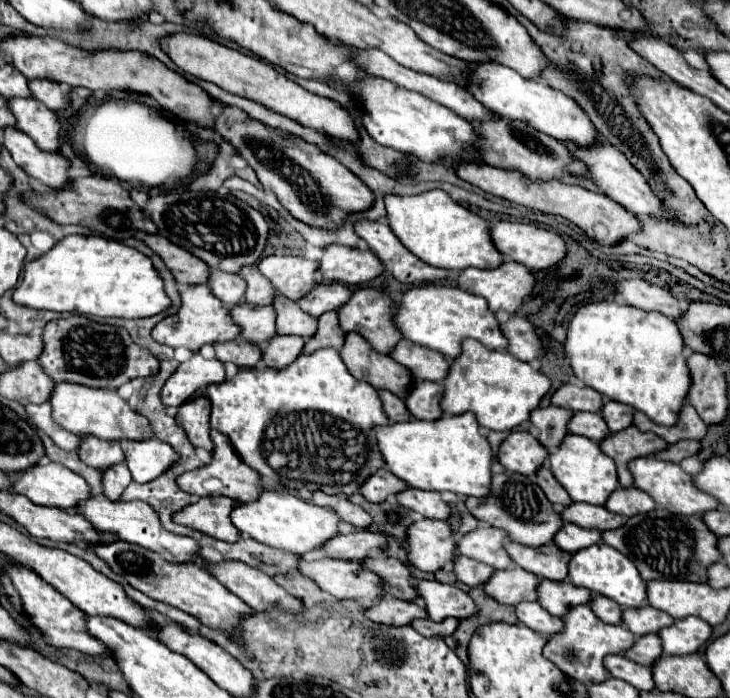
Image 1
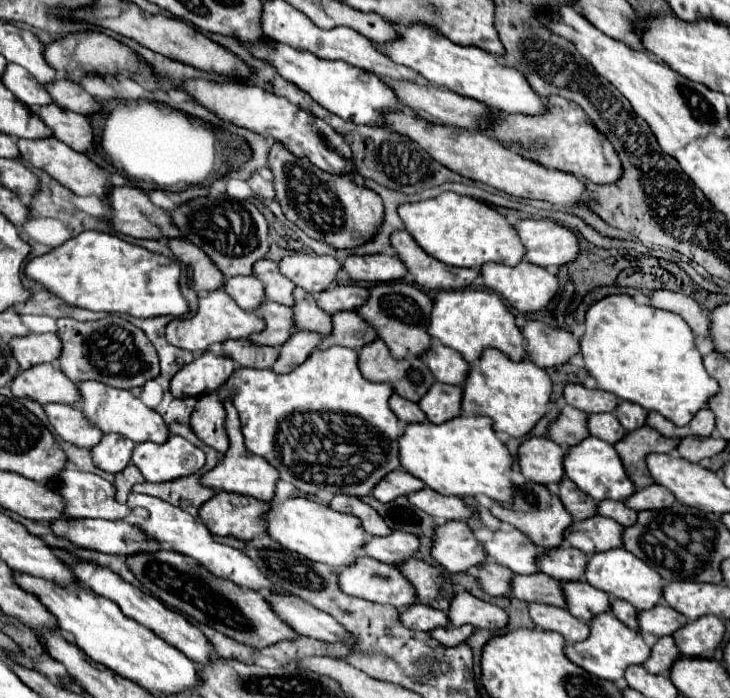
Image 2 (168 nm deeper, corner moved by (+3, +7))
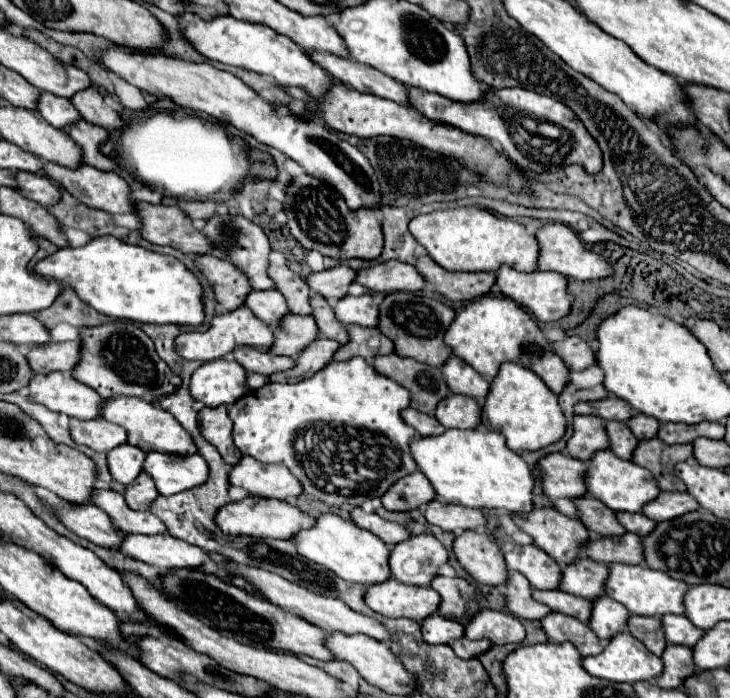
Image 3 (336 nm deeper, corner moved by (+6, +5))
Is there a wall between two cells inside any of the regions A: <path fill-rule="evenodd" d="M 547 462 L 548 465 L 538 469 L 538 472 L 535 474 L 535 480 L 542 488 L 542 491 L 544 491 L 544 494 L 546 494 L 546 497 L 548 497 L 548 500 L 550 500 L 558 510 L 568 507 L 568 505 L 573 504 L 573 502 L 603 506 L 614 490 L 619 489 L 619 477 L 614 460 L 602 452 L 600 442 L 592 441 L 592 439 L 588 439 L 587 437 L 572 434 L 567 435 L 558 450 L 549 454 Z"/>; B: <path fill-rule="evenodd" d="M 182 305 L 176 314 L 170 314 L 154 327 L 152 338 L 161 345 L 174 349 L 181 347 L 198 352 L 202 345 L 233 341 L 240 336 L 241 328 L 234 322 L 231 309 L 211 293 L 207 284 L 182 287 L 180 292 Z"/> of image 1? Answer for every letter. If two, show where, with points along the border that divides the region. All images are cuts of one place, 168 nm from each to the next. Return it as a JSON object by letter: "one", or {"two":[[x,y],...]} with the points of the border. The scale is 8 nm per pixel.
{"A":{"two":[[548,465],[553,476],[573,501]]},"B":"one"}

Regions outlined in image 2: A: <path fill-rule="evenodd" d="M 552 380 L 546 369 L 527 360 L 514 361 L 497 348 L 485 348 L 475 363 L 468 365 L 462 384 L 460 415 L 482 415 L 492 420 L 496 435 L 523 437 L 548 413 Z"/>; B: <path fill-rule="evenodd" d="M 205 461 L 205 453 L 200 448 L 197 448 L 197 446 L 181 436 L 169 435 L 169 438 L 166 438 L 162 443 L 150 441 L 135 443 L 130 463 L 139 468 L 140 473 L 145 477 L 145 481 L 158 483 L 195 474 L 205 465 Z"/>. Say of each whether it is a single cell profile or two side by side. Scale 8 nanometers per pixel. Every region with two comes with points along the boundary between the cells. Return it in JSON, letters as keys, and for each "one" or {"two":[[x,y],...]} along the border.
{"A":"one","B":"one"}

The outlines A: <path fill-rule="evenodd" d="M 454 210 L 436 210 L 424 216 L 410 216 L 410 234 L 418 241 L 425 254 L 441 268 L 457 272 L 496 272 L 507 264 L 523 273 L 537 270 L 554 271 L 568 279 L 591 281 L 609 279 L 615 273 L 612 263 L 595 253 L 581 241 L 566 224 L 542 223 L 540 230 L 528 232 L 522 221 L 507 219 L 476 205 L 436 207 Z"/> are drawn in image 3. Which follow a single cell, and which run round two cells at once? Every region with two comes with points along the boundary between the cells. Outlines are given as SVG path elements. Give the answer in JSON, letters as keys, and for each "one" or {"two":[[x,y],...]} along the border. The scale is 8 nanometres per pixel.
{"A":{"two":[[534,231],[539,246],[537,269]]}}

